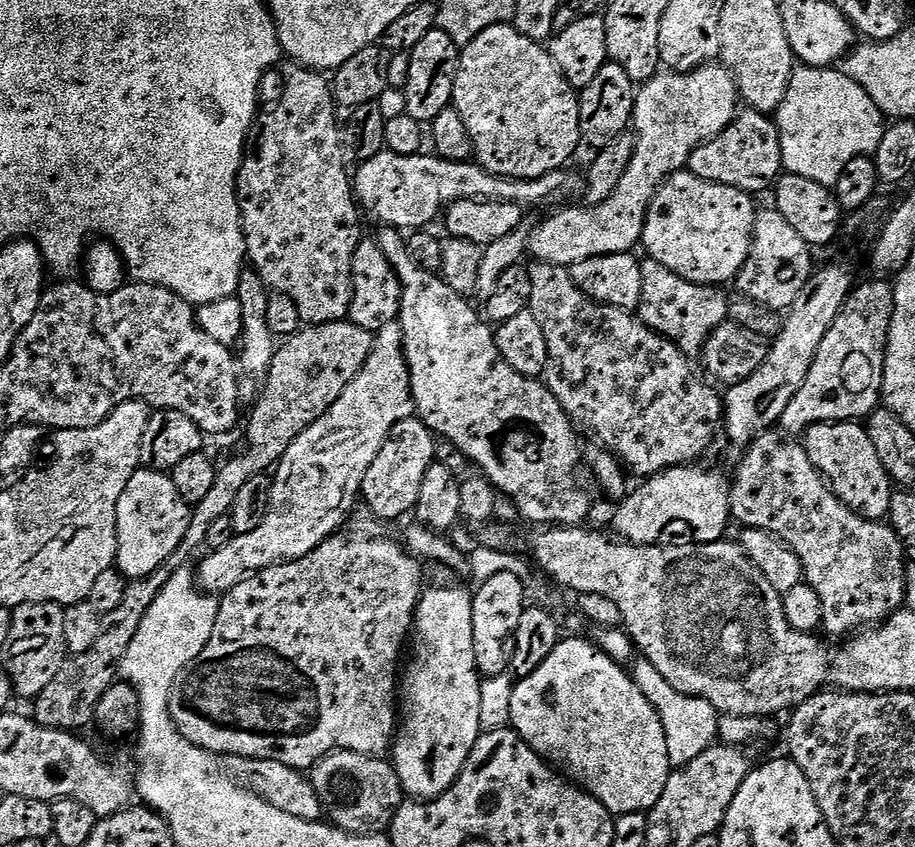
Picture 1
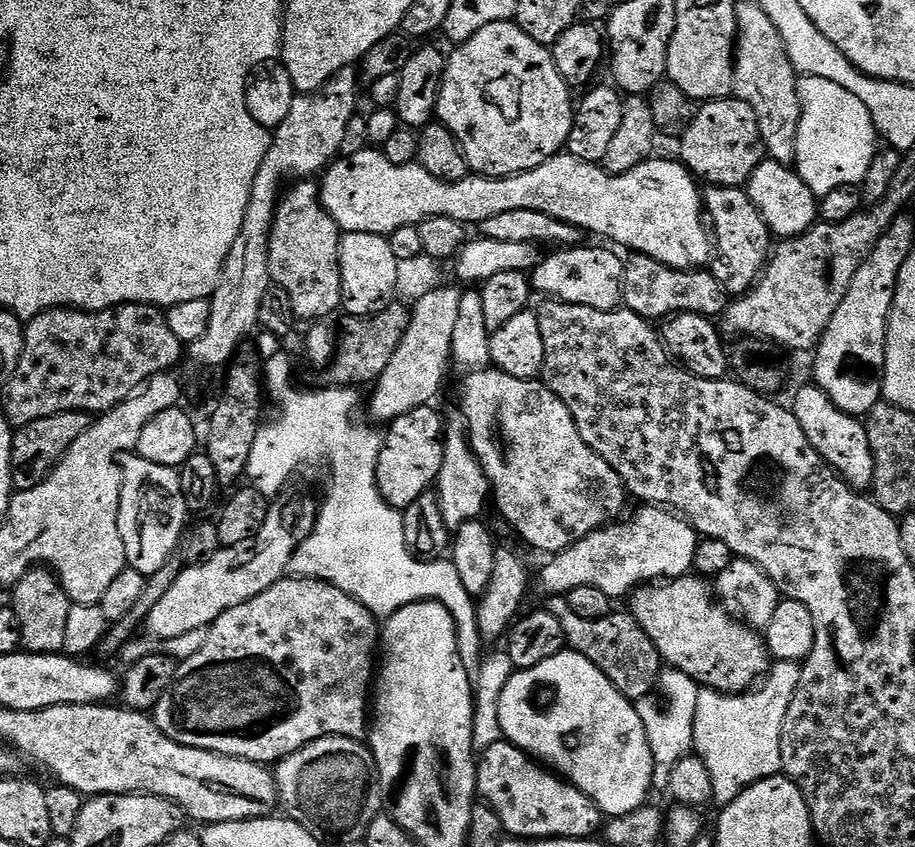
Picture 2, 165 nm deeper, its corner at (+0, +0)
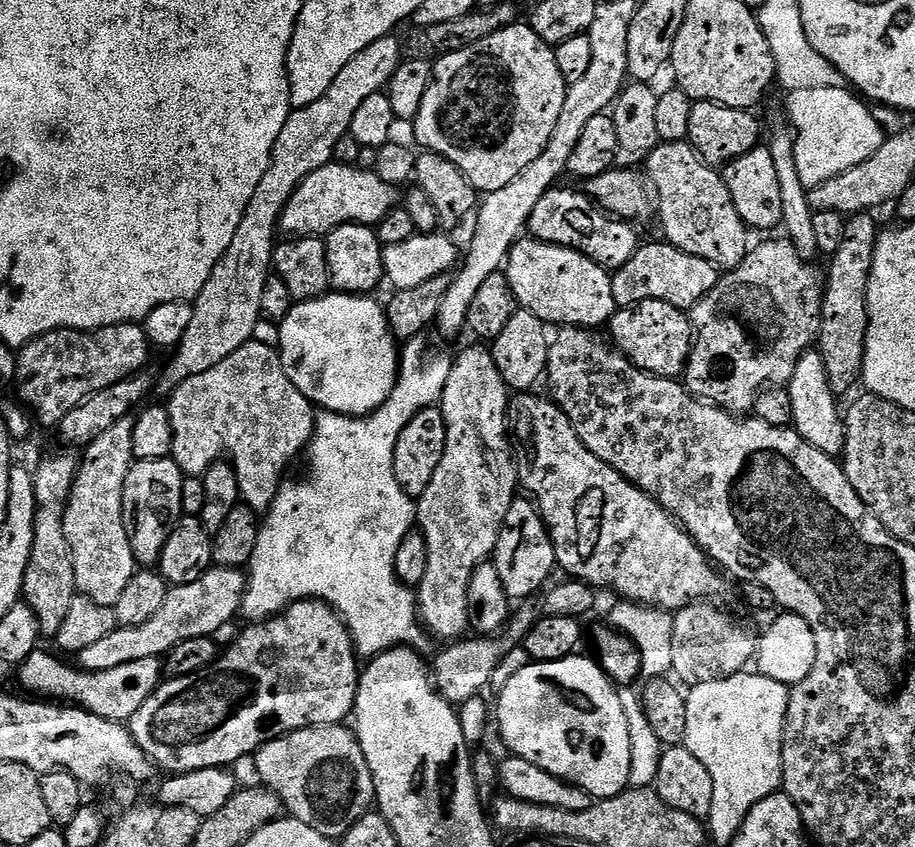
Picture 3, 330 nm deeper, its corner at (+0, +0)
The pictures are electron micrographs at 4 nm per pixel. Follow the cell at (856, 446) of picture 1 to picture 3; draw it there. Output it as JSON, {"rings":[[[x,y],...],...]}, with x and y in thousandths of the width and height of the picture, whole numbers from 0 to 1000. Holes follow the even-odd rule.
{"rings":[[[894,414],[880,416],[879,421],[868,432],[868,442],[862,446],[859,457],[863,465],[866,501],[873,515],[881,517],[887,529],[898,531],[898,536],[917,540],[922,532],[922,492],[920,482],[914,478],[916,468],[908,460]]]}

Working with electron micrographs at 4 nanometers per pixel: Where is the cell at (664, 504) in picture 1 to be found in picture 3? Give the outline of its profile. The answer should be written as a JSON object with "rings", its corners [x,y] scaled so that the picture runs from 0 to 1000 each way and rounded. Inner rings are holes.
{"rings":[[[573,718],[569,723],[561,721],[556,726],[549,749],[540,751],[513,750],[510,753],[499,754],[497,758],[485,763],[477,774],[477,780],[471,780],[470,797],[478,817],[495,834],[508,831],[511,826],[519,825],[534,811],[540,791],[549,782],[553,772],[572,762],[577,745],[585,739],[588,727],[585,721]]]}

